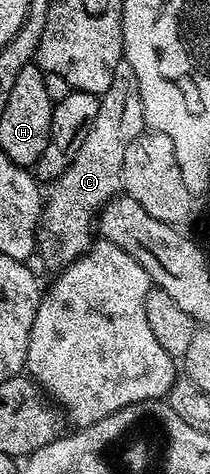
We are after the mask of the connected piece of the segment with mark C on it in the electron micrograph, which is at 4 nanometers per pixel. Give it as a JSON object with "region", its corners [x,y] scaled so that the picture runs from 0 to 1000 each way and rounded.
{"region":[[[600,129],[567,133],[538,162],[538,179],[500,188],[471,213],[462,247],[443,255],[443,272],[424,272],[424,289],[386,306],[367,331],[348,331],[348,348],[290,365],[290,373],[248,378],[214,403],[205,451],[186,458],[186,483],[167,489],[181,544],[205,544],[224,563],[295,568],[367,551],[433,521],[462,496],[462,464],[476,447],[548,414],[590,401],[581,357],[610,308],[690,276],[690,230],[671,213],[671,179],[652,171],[652,154]]]}

